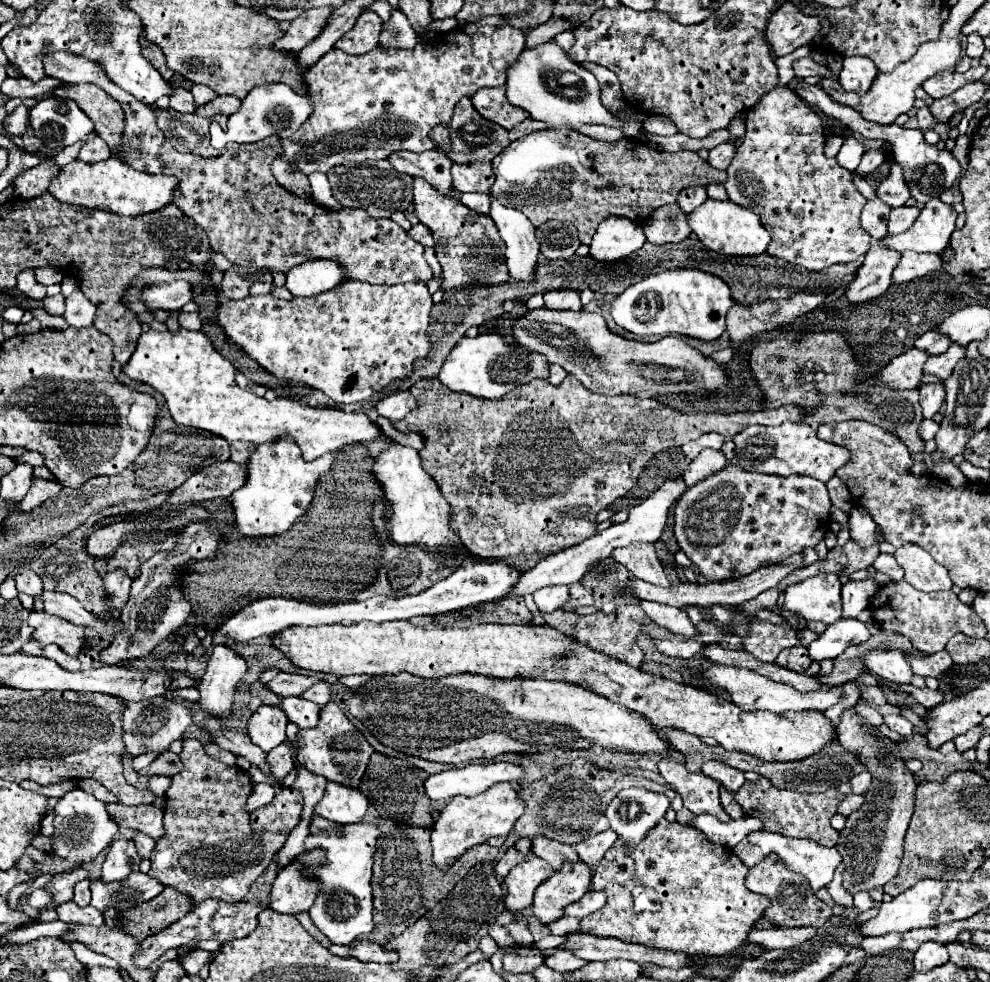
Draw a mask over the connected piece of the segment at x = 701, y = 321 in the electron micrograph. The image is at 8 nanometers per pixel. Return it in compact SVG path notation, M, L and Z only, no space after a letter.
M695 268L665 270L629 286L613 302L613 320L637 336L683 334L699 340L717 340L725 332L725 314L733 306L731 290L723 280Z

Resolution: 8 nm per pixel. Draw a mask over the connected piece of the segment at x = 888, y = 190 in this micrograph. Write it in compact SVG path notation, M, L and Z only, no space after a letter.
M895 162L891 164L889 176L877 188L877 196L891 208L897 208L909 202L911 192L907 192L907 184L903 184L903 168L899 168L899 164Z

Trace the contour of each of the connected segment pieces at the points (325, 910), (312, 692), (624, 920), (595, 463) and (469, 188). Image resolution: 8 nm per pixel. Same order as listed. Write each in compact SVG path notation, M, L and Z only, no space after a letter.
M369 822L347 824L337 832L329 830L325 834L311 834L305 848L325 848L327 864L311 870L311 874L321 882L321 892L309 910L313 924L333 942L351 944L375 928L373 922L373 896L371 896L371 866L375 842L379 838L379 828Z
M323 680L323 682L315 684L315 686L311 686L311 688L303 694L303 698L307 696L307 700L311 700L311 702L315 702L315 704L319 704L319 706L325 706L327 700L331 700L331 694L333 694L331 684Z
M663 818L641 844L617 840L597 864L591 886L593 890L605 892L607 904L599 912L583 918L579 930L595 936L613 936L623 942L635 942L657 950L707 956L729 954L747 940L751 926L769 906L767 896L755 894L745 886L747 872L749 868L729 848L709 842L695 826Z
M567 374L567 378L559 384L553 386L547 380L531 380L531 384L523 384L511 392L507 392L507 396L499 398L499 400L483 400L483 398L475 398L475 396L467 396L461 392L451 392L449 388L445 388L439 378L429 378L429 380L419 380L415 386L411 386L411 394L419 400L419 406L409 412L403 420L395 422L395 428L399 432L419 432L425 438L425 448L419 450L419 458L421 458L421 466L425 468L425 472L429 472L429 476L437 482L437 486L441 488L441 494L445 496L445 500L451 506L451 528L457 530L461 542L467 546L467 550L479 558L499 558L499 560L507 560L511 556L517 554L555 554L559 550L565 550L569 546L579 544L581 540L589 538L595 534L595 516L599 510L607 508L611 502L615 502L617 498L625 496L633 484L637 482L637 476L641 474L641 470L645 468L645 464L651 460L653 454L673 448L673 446L683 446L695 438L699 438L701 434L707 432L719 432L725 438L733 438L735 434L739 434L743 428L751 426L751 424L763 424L763 426L779 426L785 420L791 422L801 422L803 412L795 406L781 406L775 410L759 410L759 412L733 412L733 414L723 414L723 412L699 412L699 414L687 414L687 412L679 412L663 402L659 402L657 398L639 398L639 396L603 396L597 392L589 392L579 380L575 380L575 376Z
M483 162L453 164L451 176L453 176L453 188L457 188L459 192L489 194L491 184L495 182L489 162L485 162L485 164Z

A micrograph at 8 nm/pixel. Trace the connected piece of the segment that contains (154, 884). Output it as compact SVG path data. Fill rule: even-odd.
M135 872L123 882L103 884L103 882L91 882L91 906L97 910L105 910L107 906L115 906L121 910L135 908L137 904L153 900L157 894L163 892L163 884L159 880L151 878L149 874Z

